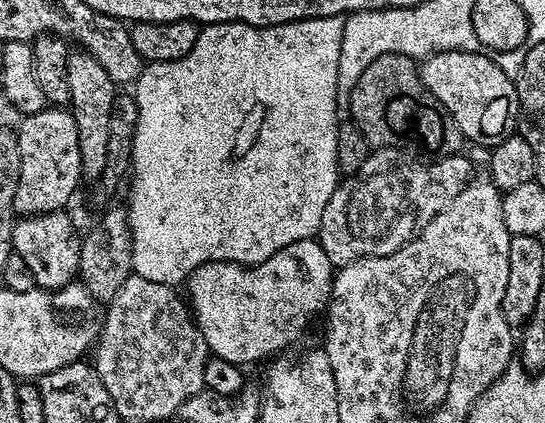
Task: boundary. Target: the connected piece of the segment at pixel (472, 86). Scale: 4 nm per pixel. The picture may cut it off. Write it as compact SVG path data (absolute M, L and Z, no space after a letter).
M463 50L432 54L421 63L426 90L456 120L463 139L474 146L493 148L515 137L518 129L518 88L515 79L502 71L488 56Z

